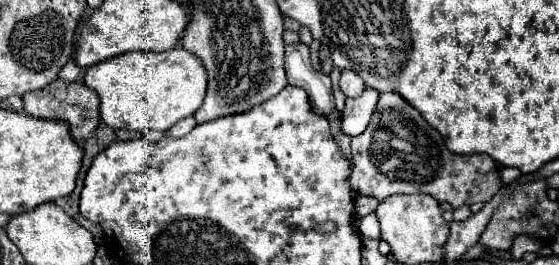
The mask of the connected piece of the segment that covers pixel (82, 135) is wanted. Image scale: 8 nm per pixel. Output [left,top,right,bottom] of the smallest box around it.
[22,79,100,143]

